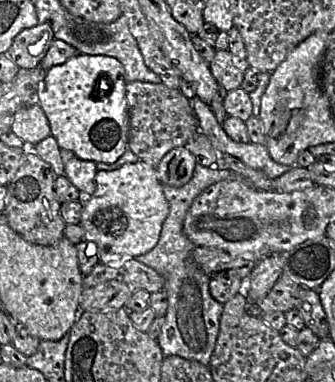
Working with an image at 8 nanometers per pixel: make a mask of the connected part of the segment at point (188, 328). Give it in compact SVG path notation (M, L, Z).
M196 164L192 178L185 185L181 187L163 185L169 213L162 225L159 240L148 253L134 257L137 261L153 268L164 279L168 307L157 340L163 354L196 360L206 366L210 365L216 346L224 304L212 297L209 290L211 278L193 261L192 252L195 245L185 235L183 225L195 198L211 185L229 178L235 178L231 170Z

